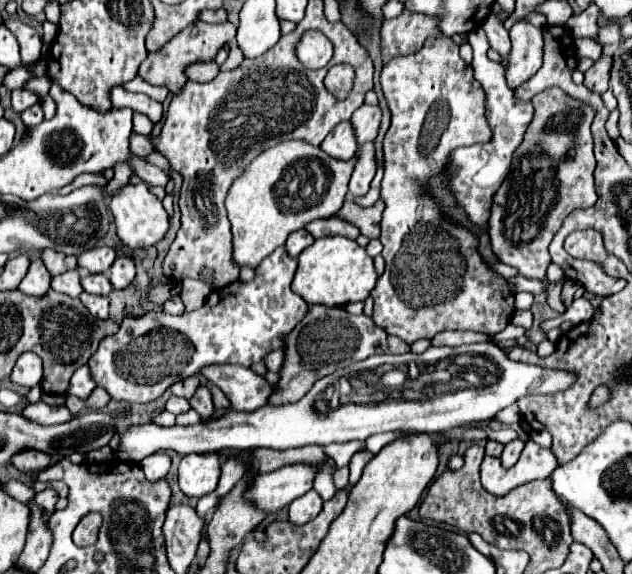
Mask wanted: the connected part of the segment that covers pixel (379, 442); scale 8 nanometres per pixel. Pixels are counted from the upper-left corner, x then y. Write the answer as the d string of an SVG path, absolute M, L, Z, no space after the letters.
M374 434L374 436L370 436L370 438L366 440L366 448L368 448L370 452L378 454L386 444L394 442L398 436L400 436L400 434Z

